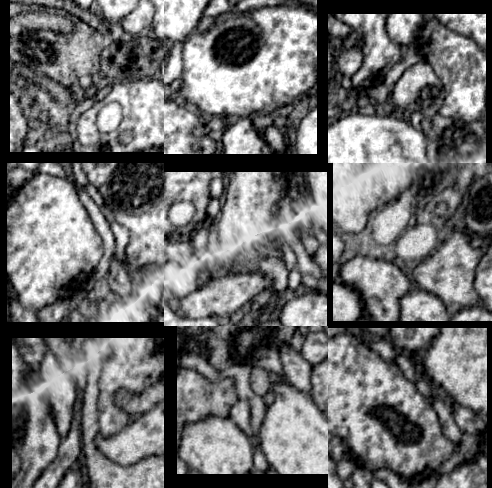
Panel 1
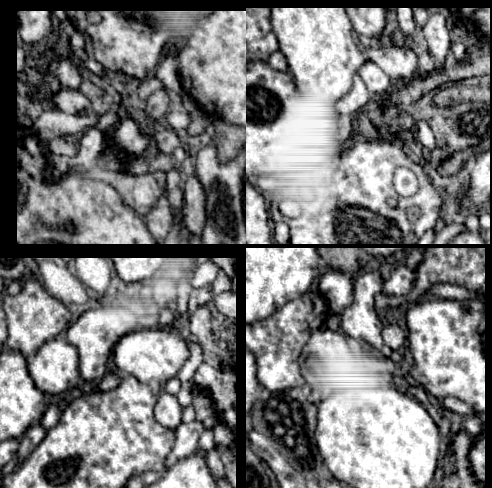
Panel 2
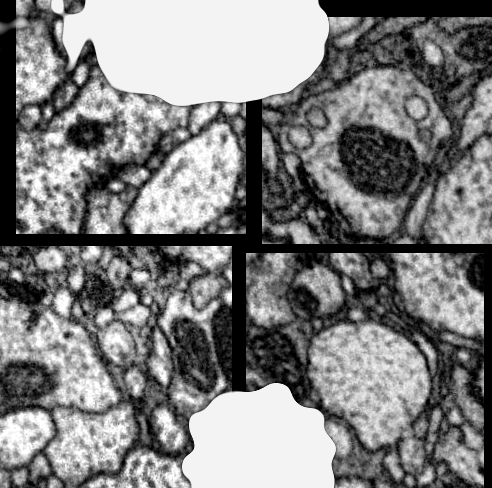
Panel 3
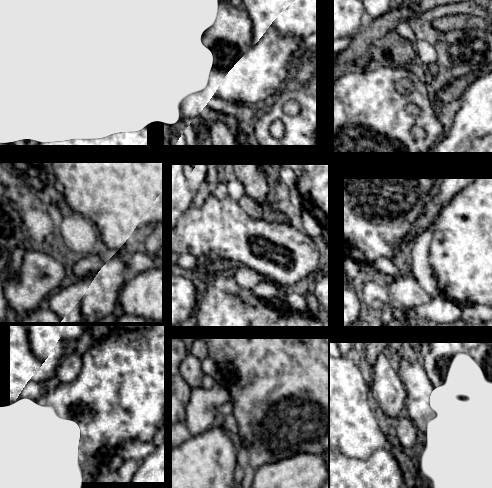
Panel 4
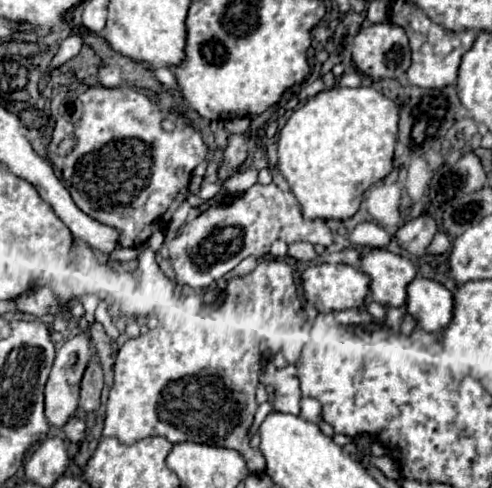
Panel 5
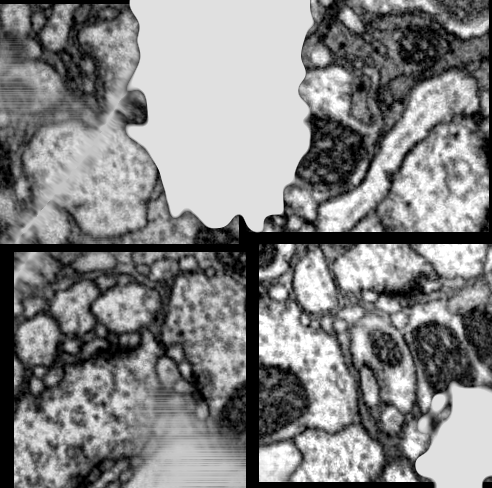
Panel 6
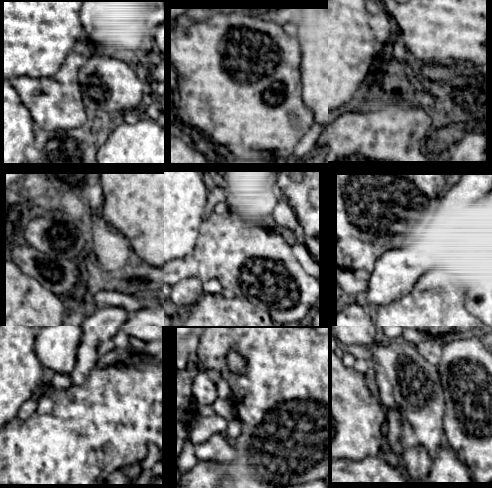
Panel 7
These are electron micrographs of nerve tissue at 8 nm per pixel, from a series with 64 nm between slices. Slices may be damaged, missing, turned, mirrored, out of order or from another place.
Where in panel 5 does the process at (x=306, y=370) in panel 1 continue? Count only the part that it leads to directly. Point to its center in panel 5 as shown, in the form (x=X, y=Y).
(x=286, y=390)

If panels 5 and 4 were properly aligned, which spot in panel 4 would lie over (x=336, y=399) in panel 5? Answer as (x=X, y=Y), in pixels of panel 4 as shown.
(x=153, y=407)

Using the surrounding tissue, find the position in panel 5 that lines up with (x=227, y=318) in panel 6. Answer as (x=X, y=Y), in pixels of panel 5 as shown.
(x=243, y=309)

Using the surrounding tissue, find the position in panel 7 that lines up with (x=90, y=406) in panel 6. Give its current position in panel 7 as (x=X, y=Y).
(x=112, y=410)

